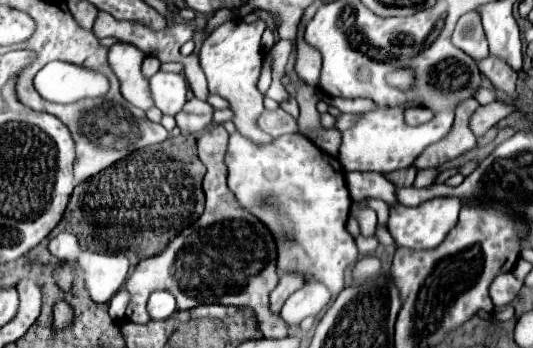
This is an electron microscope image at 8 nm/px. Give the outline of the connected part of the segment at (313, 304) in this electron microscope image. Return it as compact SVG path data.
M310 281L286 299L280 313L288 325L298 325L302 319L318 315L330 303L330 297L332 295L328 287L324 287L324 283Z

